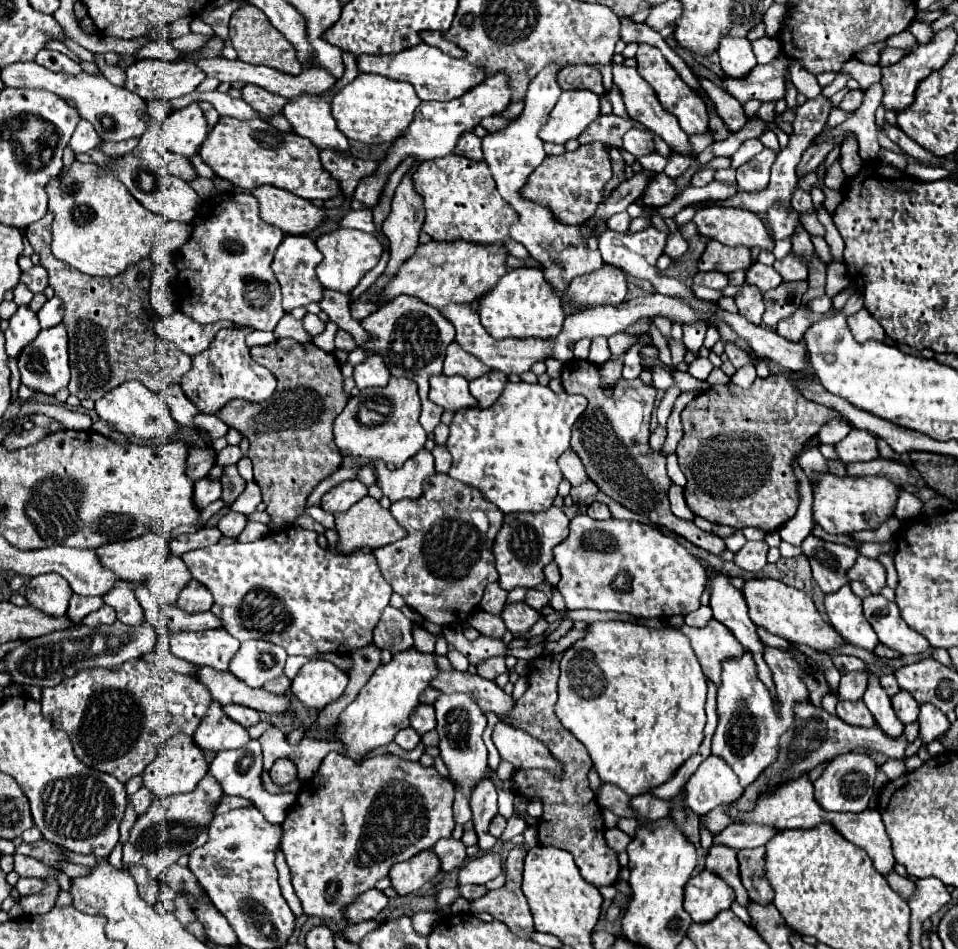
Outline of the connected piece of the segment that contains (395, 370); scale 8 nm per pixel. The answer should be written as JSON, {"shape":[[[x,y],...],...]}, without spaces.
{"shape":[[[398,296],[384,302],[384,306],[380,306],[376,314],[364,318],[360,326],[364,326],[368,334],[372,334],[372,338],[364,342],[362,348],[382,356],[392,376],[410,378],[418,384],[418,394],[422,400],[420,424],[428,434],[432,434],[434,428],[440,424],[440,416],[444,410],[428,398],[428,386],[430,386],[428,380],[430,376],[442,374],[442,360],[446,354],[446,346],[454,340],[452,324],[440,314],[440,310],[428,306],[426,302],[420,302],[414,296]]]}

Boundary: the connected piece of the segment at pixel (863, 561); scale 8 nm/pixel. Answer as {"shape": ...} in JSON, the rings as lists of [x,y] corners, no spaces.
{"shape":[[[858,556],[856,564],[848,568],[848,578],[864,582],[872,590],[872,594],[878,594],[880,588],[886,584],[886,570],[878,560]]]}

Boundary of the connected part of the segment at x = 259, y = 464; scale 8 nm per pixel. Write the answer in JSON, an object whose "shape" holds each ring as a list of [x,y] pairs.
{"shape":[[[280,338],[268,346],[254,346],[250,354],[260,366],[274,366],[272,372],[278,380],[278,386],[276,386],[276,392],[272,394],[272,400],[264,400],[264,402],[232,400],[216,416],[228,426],[236,428],[242,436],[250,438],[248,456],[254,464],[254,480],[262,490],[266,512],[272,516],[272,528],[288,528],[306,508],[306,500],[310,492],[316,488],[316,484],[322,482],[332,472],[336,472],[342,464],[342,454],[340,450],[336,450],[336,444],[334,444],[332,426],[334,426],[334,418],[346,406],[348,394],[342,388],[344,378],[334,354],[320,350],[312,342],[300,344],[292,338]]]}

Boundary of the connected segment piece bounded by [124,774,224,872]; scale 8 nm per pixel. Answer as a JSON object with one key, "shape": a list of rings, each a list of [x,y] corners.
{"shape":[[[206,774],[198,786],[188,794],[168,796],[152,800],[150,808],[130,828],[130,836],[124,844],[124,866],[146,866],[150,872],[164,872],[182,854],[190,854],[194,848],[204,846],[208,840],[208,822],[214,816],[214,808],[222,798],[218,782]]]}

